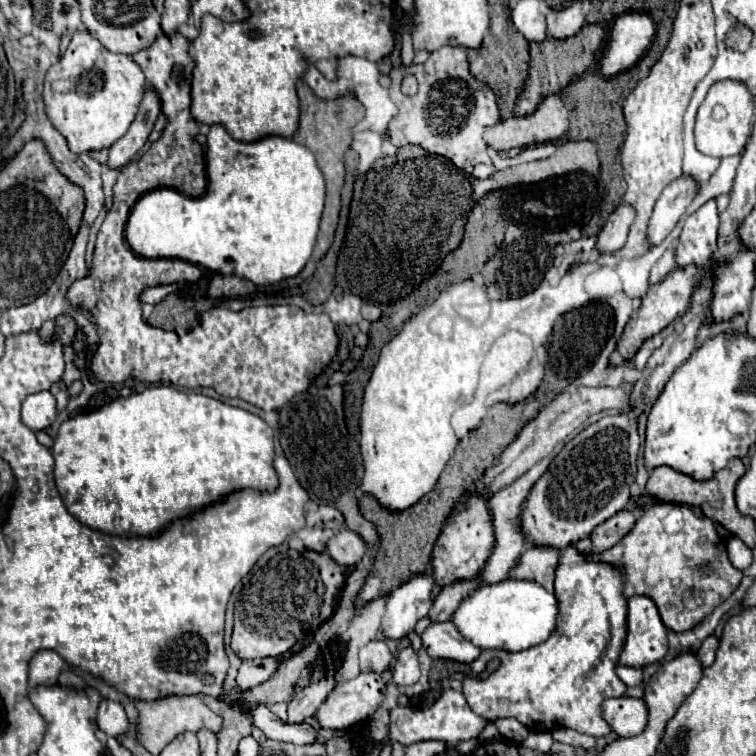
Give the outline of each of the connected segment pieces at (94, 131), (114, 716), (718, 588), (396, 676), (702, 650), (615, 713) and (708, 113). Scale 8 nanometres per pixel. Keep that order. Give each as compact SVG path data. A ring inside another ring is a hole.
M77 30L61 60L47 70L43 98L49 120L67 138L69 148L91 152L109 148L129 130L145 90L145 74L131 56L109 52L87 30Z
M101 700L97 712L97 724L107 736L121 736L127 730L127 716L121 702Z
M653 504L643 510L633 530L613 548L587 554L589 560L619 566L625 574L623 596L649 596L663 624L673 632L685 632L699 624L723 600L727 600L741 582L741 572L727 558L725 542L715 532L709 518L697 516L683 504Z
M407 648L399 654L393 670L391 670L391 682L395 686L411 686L419 680L419 662L413 652L413 648Z
M711 634L711 636L707 636L705 640L703 640L703 644L696 651L699 656L699 660L701 660L701 665L705 668L715 661L716 652L717 652L717 644L719 644L719 638L715 636L715 634Z
M607 698L601 704L601 716L621 738L641 734L647 724L647 708L641 698Z
M723 80L723 82L713 84L709 88L703 104L697 110L697 122L695 122L697 150L707 156L715 156L715 158L741 154L751 136L753 114L755 114L755 104L751 98L751 90L747 88L745 82Z

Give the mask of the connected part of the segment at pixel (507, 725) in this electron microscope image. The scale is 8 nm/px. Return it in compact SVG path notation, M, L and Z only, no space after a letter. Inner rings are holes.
M513 718L495 720L495 726L497 726L499 734L501 734L505 740L511 740L511 742L515 742L515 744L521 744L521 742L529 736L529 730L527 730L521 722L517 722L517 720L513 720Z

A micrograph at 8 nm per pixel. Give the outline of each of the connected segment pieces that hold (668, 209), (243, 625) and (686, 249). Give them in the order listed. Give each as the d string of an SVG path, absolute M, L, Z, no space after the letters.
M687 176L677 178L663 190L647 226L647 242L651 246L661 244L669 236L669 232L675 228L675 224L691 204L695 190L695 182Z
M287 546L271 548L255 564L255 568L249 574L249 580L245 582L245 586L237 598L231 650L241 660L255 660L255 658L265 658L265 656L285 654L297 640L301 640L305 636L305 632L315 630L319 624L323 624L325 620L331 618L343 584L345 584L343 570L325 552L317 554L313 550L305 550L303 554L299 554L297 550L291 550Z
M715 200L705 202L685 220L677 246L677 264L681 268L689 264L707 264L713 254L713 248L717 248L719 222L721 220Z

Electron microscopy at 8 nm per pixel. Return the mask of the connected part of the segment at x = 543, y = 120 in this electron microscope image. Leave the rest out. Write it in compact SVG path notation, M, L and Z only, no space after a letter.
M553 94L553 96L547 96L537 112L529 114L529 116L519 116L519 118L509 118L509 120L501 120L499 124L495 124L493 128L487 128L485 130L485 142L495 148L495 150L511 150L511 148L517 148L517 146L529 146L529 144L539 144L539 142L551 142L551 140L557 140L559 136L565 134L567 126L569 126L569 120L567 120L569 112L563 104L563 100Z

